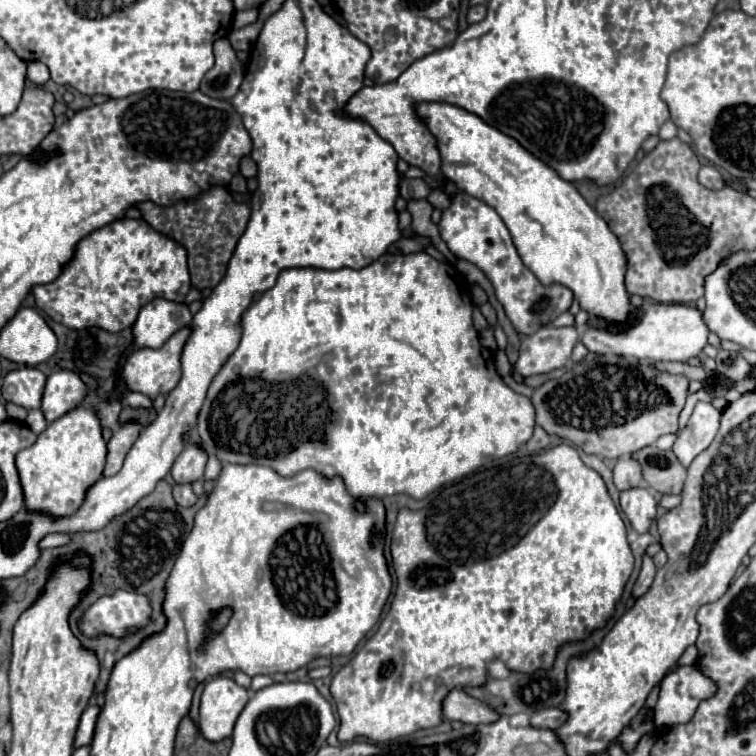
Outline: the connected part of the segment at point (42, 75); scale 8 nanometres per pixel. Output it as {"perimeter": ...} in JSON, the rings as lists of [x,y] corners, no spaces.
{"perimeter":[[[31,61],[27,67],[27,77],[35,83],[35,85],[43,85],[49,81],[49,69],[45,63],[41,61]]]}

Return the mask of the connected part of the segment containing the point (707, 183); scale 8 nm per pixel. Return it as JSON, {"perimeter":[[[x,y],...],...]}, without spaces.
{"perimeter":[[[701,167],[699,169],[699,183],[707,189],[721,189],[725,185],[715,167]]]}

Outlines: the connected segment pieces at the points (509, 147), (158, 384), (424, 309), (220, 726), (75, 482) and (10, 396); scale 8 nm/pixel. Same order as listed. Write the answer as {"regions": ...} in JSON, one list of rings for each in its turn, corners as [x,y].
{"regions":[[[[417,103],[415,113],[425,123],[429,133],[437,139],[443,177],[453,181],[457,189],[465,191],[475,199],[481,199],[499,213],[499,217],[511,231],[513,245],[523,265],[533,271],[543,285],[549,285],[553,281],[569,285],[569,289],[573,289],[575,293],[575,299],[581,303],[581,309],[589,311],[591,315],[619,323],[627,319],[631,303],[623,283],[625,253],[621,253],[621,245],[617,237],[613,237],[613,233],[609,231],[607,223],[595,213],[595,209],[581,197],[581,193],[569,181],[561,179],[557,171],[553,171],[541,159],[531,155],[513,137],[487,125],[475,113],[469,113],[449,103]]],[[[189,327],[185,329],[179,329],[177,333],[173,333],[173,337],[169,337],[169,341],[161,347],[161,349],[135,349],[129,359],[125,361],[123,365],[123,379],[127,383],[127,389],[129,391],[137,391],[137,393],[143,393],[147,395],[151,401],[157,397],[157,395],[167,395],[181,379],[181,351],[183,351],[183,345],[189,337]]],[[[413,253],[413,255],[383,255],[379,257],[377,261],[373,261],[371,265],[367,265],[365,269],[337,269],[337,271],[327,271],[327,269],[315,269],[315,267],[305,267],[305,269],[283,269],[277,277],[277,285],[271,287],[269,291],[265,291],[261,295],[259,301],[255,301],[243,315],[243,337],[241,337],[241,343],[239,347],[233,351],[233,355],[223,363],[223,367],[219,369],[219,373],[213,377],[211,385],[209,385],[209,391],[207,391],[207,397],[205,397],[205,403],[199,411],[199,417],[197,417],[197,433],[203,441],[203,445],[209,449],[209,453],[215,453],[219,457],[221,463],[257,463],[257,465],[269,465],[271,469],[277,469],[277,473],[281,473],[283,477],[291,477],[293,473],[299,473],[303,469],[317,469],[319,473],[325,473],[325,477],[343,477],[345,481],[345,487],[349,489],[349,493],[353,497],[387,497],[387,495],[397,495],[397,493],[407,493],[415,499],[423,499],[427,495],[431,495],[435,489],[439,489],[441,485],[445,483],[451,483],[451,481],[459,481],[461,477],[465,477],[467,473],[479,469],[481,465],[493,461],[493,459],[499,459],[499,457],[505,457],[509,453],[515,453],[519,447],[523,447],[531,435],[533,435],[533,427],[535,427],[535,409],[533,409],[533,403],[529,397],[521,395],[521,393],[515,393],[511,387],[505,385],[505,381],[497,375],[495,367],[493,367],[493,353],[489,349],[485,349],[481,343],[479,343],[479,333],[477,333],[477,341],[475,341],[475,327],[471,323],[471,313],[473,313],[473,301],[471,301],[471,291],[469,291],[469,283],[467,279],[447,261],[437,261],[433,257],[429,257],[427,253]]],[[[213,677],[205,683],[199,709],[199,729],[205,739],[231,737],[233,725],[249,701],[249,691],[229,677]]],[[[85,405],[67,411],[55,419],[35,441],[35,445],[17,453],[17,469],[25,493],[27,509],[49,509],[49,513],[73,513],[85,497],[85,485],[93,485],[103,473],[107,443],[101,435],[97,413]]],[[[35,367],[9,371],[3,379],[3,397],[5,401],[13,401],[25,409],[39,409],[45,379],[47,377]]]]}

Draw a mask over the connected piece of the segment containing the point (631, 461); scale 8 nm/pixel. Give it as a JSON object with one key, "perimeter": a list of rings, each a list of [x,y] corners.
{"perimeter":[[[625,455],[615,463],[613,469],[615,475],[615,485],[619,491],[623,489],[631,489],[637,485],[643,485],[643,477],[641,477],[641,465],[633,455]]]}

